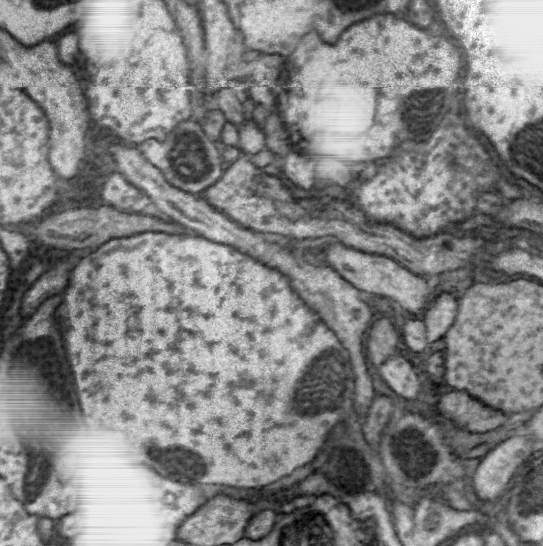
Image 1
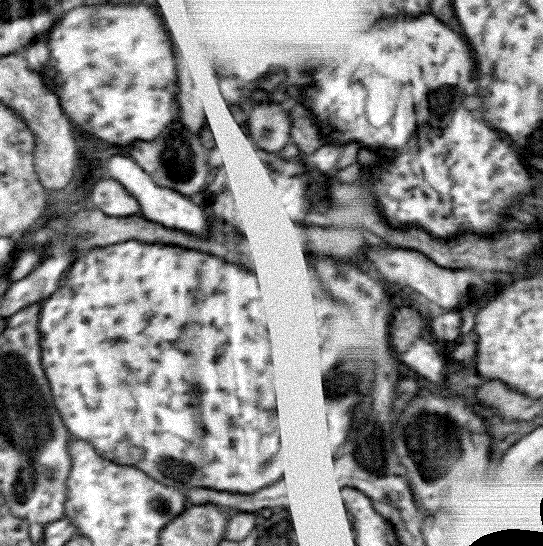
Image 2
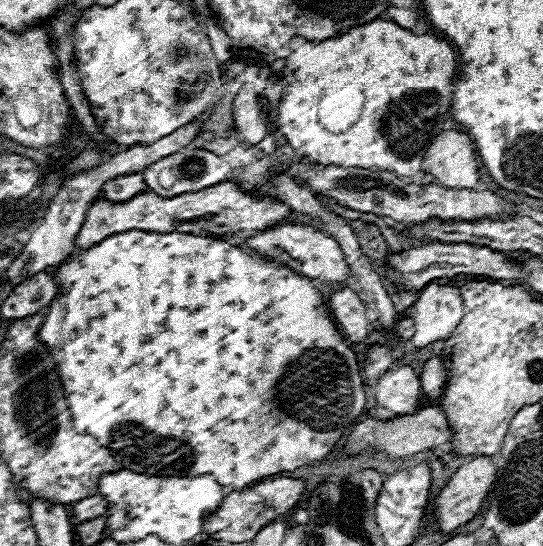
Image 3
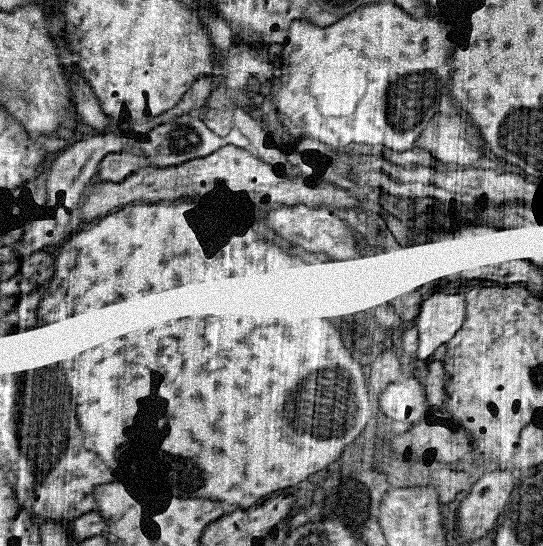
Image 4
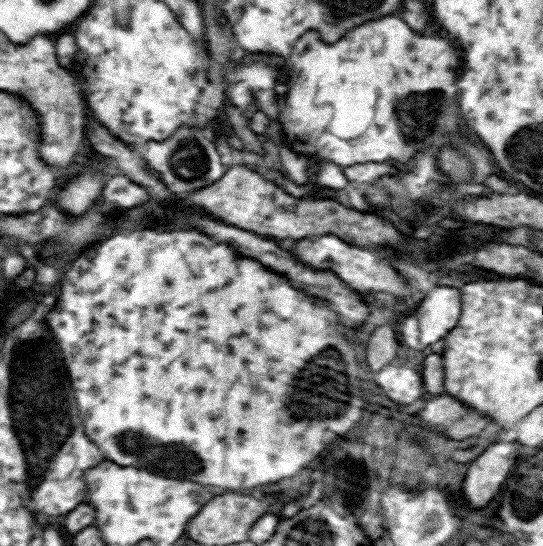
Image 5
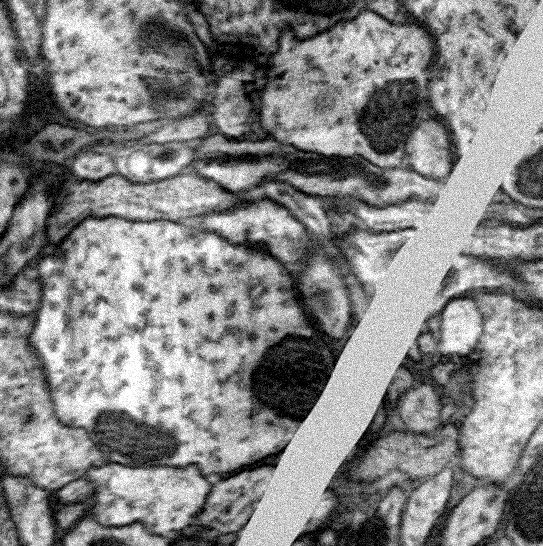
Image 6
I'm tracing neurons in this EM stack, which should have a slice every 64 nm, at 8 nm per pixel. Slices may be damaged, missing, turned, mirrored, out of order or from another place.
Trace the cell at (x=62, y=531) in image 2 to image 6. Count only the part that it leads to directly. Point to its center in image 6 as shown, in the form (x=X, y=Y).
(x=78, y=492)

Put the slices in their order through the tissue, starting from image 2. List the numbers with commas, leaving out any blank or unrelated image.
2, 1, 5, 4, 3, 6

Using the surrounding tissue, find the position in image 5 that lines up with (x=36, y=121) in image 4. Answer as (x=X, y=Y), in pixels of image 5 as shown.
(x=43, y=145)

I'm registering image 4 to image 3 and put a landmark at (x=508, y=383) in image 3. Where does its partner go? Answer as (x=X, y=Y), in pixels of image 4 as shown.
(x=510, y=389)

